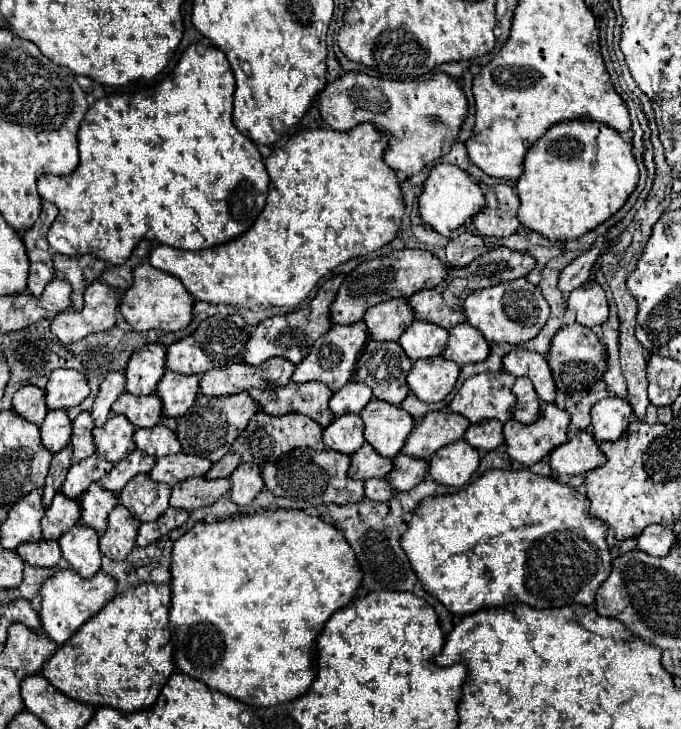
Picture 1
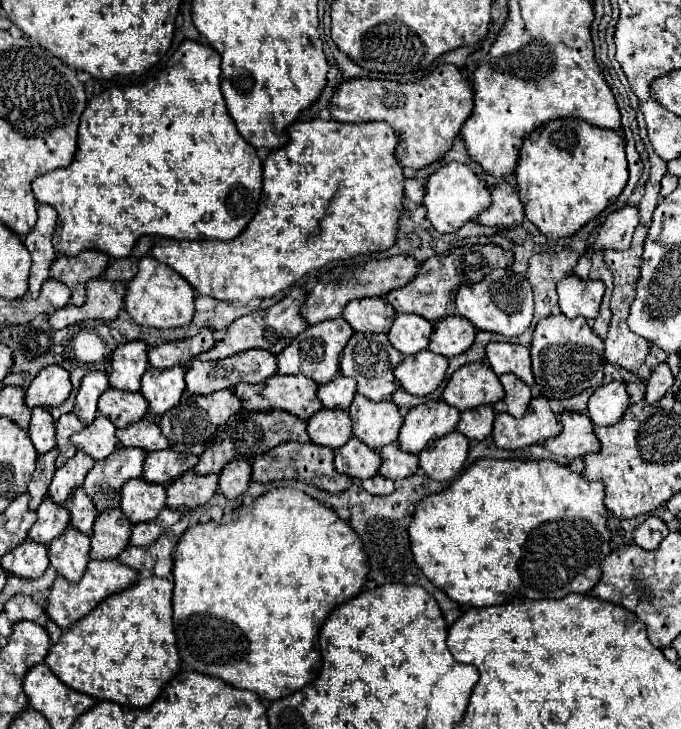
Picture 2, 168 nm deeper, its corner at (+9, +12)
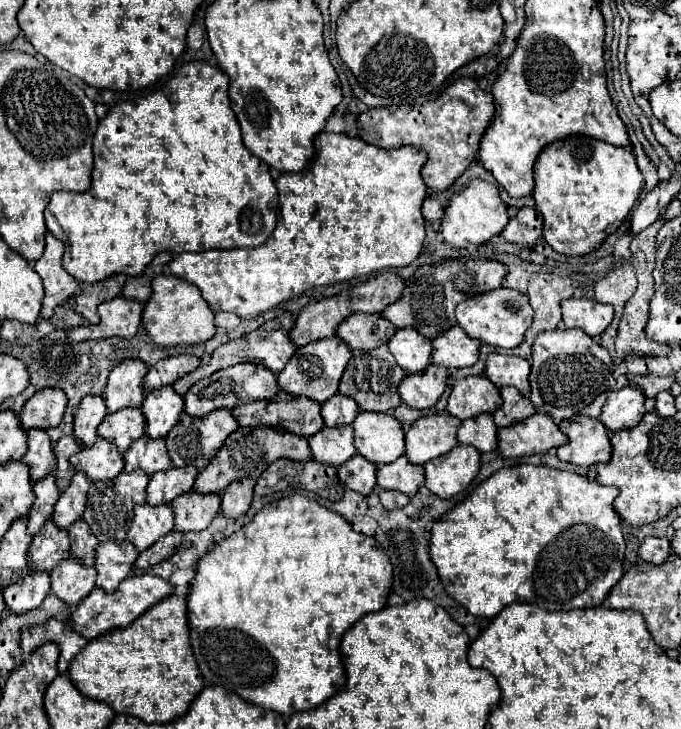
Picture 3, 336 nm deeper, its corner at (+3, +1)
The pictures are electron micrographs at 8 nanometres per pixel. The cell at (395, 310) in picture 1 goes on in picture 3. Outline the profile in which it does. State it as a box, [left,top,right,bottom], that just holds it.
[337,313,397,351]

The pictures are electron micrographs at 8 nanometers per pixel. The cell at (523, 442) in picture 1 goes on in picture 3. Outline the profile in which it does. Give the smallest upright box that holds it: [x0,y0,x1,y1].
[497,413,567,457]

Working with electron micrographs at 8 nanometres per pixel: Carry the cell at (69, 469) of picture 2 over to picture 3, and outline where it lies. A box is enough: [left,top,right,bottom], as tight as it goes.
[53,475,89,529]

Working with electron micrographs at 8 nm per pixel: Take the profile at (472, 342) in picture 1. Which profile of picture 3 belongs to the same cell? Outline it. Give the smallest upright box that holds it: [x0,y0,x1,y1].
[431,327,481,369]

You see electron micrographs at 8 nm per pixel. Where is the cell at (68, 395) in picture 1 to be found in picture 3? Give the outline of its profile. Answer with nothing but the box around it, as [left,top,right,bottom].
[19,389,67,431]

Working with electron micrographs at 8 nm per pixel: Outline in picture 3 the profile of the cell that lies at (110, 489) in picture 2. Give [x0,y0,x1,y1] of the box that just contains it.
[83,471,149,543]

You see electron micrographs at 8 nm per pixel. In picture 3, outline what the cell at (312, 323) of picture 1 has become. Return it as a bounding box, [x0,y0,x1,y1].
[173,311,295,395]

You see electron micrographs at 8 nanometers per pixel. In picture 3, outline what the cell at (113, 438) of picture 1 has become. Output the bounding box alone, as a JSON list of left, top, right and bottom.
[69,439,123,481]

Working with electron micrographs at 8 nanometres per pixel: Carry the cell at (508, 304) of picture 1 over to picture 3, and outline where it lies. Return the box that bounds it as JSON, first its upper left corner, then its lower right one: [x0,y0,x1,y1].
[455,287,533,349]

